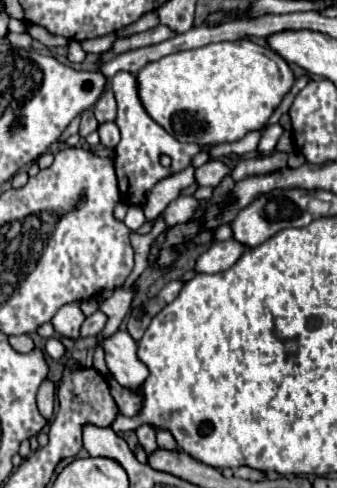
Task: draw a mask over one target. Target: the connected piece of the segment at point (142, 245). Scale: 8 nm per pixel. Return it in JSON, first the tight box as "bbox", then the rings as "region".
{"bbox":[121,217,168,288],"region":[[[160,217],[158,223],[152,227],[150,233],[146,233],[146,235],[140,235],[140,233],[134,233],[134,231],[130,233],[130,243],[132,243],[132,249],[134,249],[136,265],[134,265],[134,269],[132,269],[132,273],[130,273],[128,279],[126,279],[121,286],[122,288],[133,285],[136,279],[150,267],[150,265],[148,265],[148,253],[150,253],[150,249],[152,249],[152,241],[156,241],[156,237],[158,237],[166,227],[168,227],[166,221]]]}

